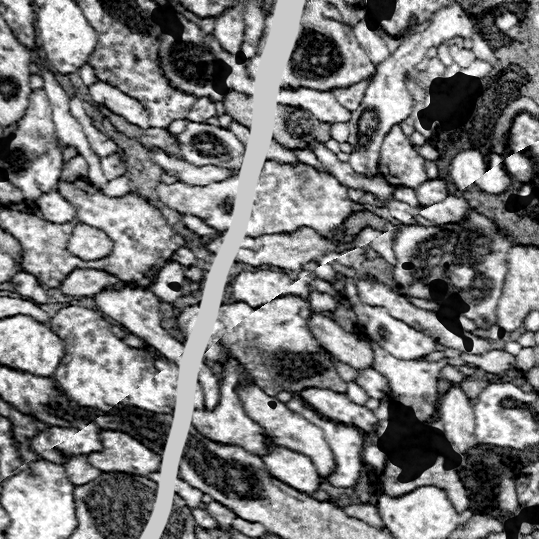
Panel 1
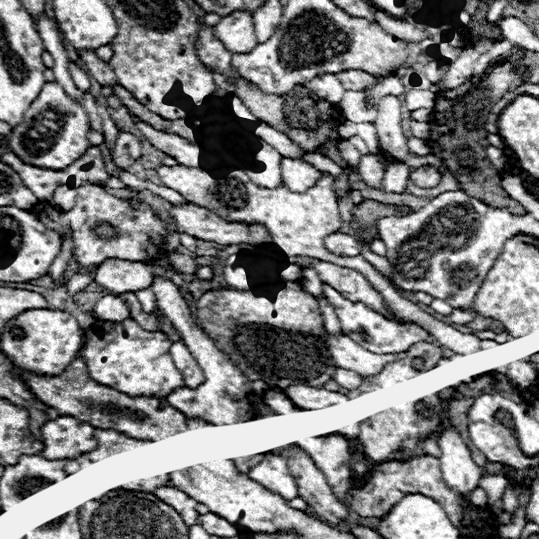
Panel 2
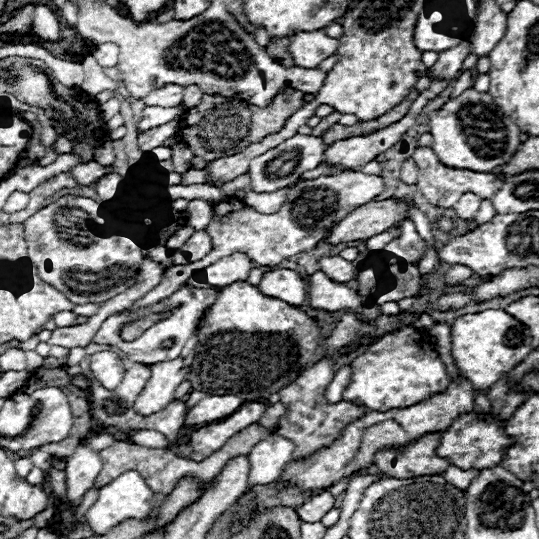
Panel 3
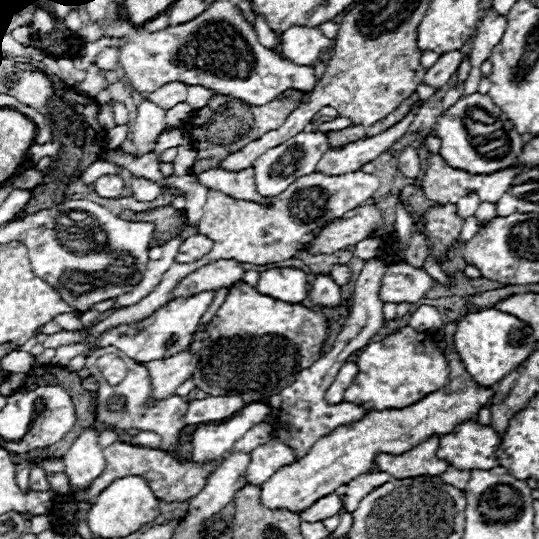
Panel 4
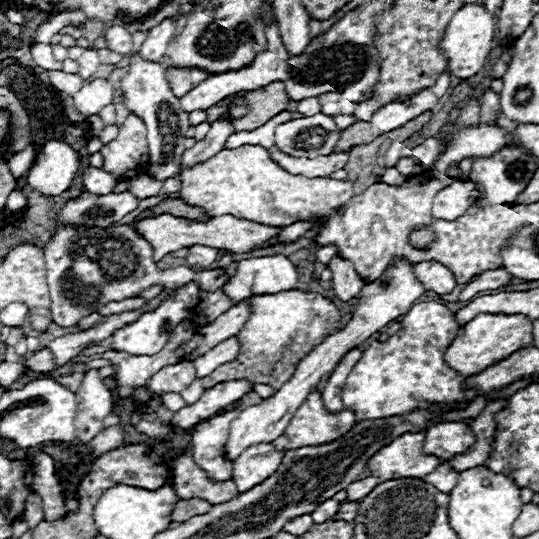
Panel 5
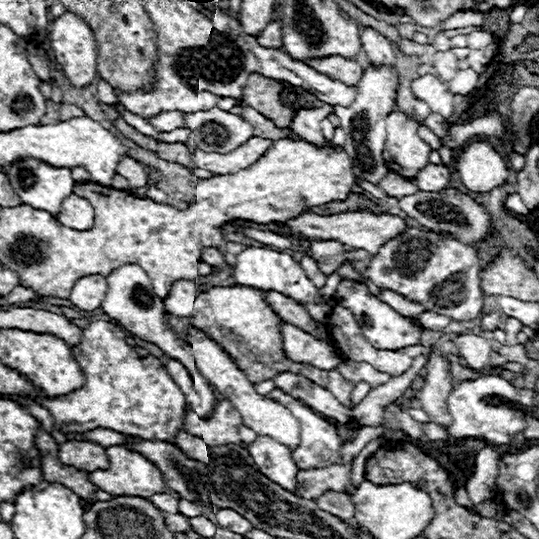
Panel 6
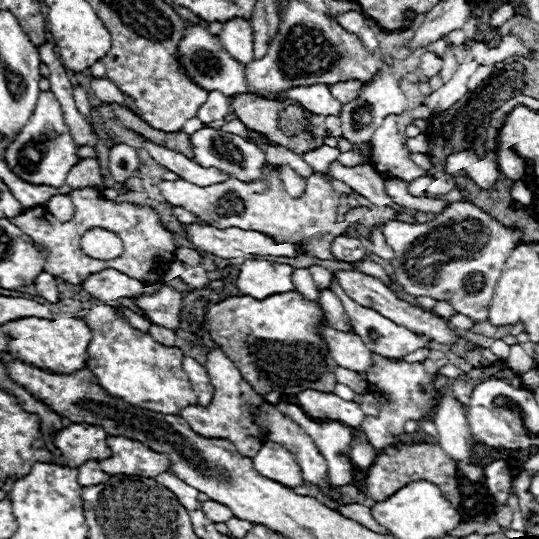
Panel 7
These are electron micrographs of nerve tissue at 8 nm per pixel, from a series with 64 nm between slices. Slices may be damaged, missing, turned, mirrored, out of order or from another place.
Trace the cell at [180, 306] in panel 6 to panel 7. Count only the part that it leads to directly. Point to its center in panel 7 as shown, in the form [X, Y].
[194, 276]

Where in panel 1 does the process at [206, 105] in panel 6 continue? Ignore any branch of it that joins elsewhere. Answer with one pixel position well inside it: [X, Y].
[129, 27]

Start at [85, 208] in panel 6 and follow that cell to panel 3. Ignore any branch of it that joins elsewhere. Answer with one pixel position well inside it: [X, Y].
[468, 204]

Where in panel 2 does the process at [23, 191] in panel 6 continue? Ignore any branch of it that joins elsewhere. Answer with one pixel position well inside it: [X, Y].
[52, 148]

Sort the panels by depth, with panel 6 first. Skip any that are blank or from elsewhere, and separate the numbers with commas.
6, 5, 1, 7, 2, 4, 3

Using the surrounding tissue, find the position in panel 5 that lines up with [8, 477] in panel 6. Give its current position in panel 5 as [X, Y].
[522, 462]

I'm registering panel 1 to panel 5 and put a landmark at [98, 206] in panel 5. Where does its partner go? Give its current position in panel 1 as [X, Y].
[447, 209]

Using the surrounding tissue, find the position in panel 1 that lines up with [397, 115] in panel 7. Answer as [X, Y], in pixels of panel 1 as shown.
[403, 119]

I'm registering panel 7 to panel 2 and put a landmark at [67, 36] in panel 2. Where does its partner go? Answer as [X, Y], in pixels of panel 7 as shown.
[64, 49]

